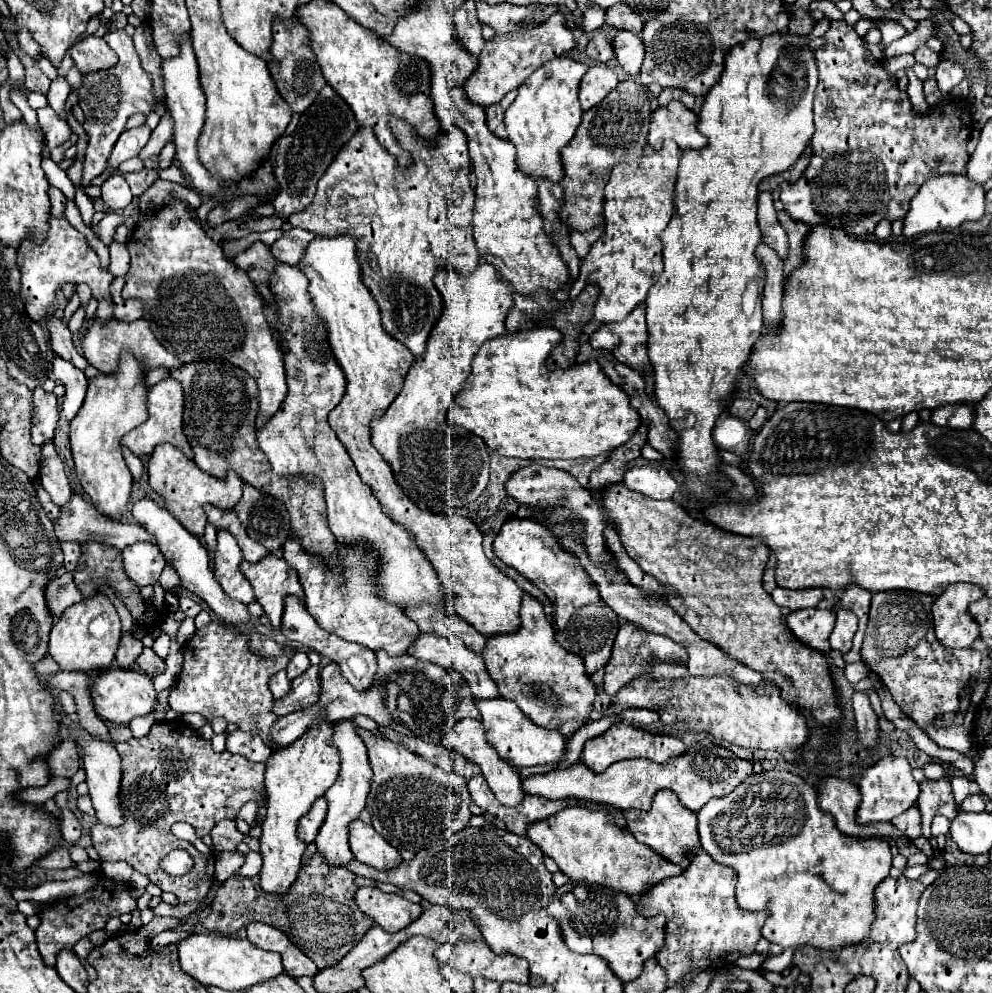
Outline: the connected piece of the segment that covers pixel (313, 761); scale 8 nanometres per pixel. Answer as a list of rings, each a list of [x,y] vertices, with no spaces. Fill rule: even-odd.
[[[315,722],[303,738],[297,738],[291,746],[273,752],[265,762],[269,806],[263,822],[263,834],[259,838],[259,854],[263,856],[259,878],[261,888],[269,894],[283,894],[283,890],[289,890],[291,882],[295,882],[301,868],[301,856],[305,852],[305,844],[299,842],[297,836],[297,822],[307,814],[311,804],[327,792],[327,786],[331,786],[339,774],[339,754],[335,754],[335,746],[327,742],[327,738],[331,738],[331,726],[335,726],[335,722]]]

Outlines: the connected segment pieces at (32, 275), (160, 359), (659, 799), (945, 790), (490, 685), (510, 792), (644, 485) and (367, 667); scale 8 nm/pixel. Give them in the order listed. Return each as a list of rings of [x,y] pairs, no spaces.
[[[51,218],[49,220],[49,232],[45,242],[35,244],[33,240],[25,240],[19,246],[19,272],[21,272],[21,288],[19,296],[23,298],[25,310],[31,320],[47,318],[53,310],[55,292],[65,284],[79,284],[87,282],[93,290],[93,296],[103,300],[109,298],[109,284],[113,282],[113,276],[107,270],[99,268],[97,254],[87,246],[85,236],[75,230],[65,218]]]
[[[97,318],[93,320],[93,324],[87,328],[85,336],[81,338],[81,348],[83,348],[83,356],[87,358],[87,362],[91,366],[95,366],[101,374],[113,374],[117,370],[117,364],[119,364],[119,354],[121,350],[129,350],[135,354],[135,358],[143,364],[145,370],[149,368],[155,368],[155,366],[165,366],[165,368],[179,368],[181,362],[169,354],[161,344],[159,340],[153,336],[151,328],[149,328],[149,322],[147,320],[135,320],[135,322],[119,322],[115,318],[107,320],[105,324],[101,324]]]
[[[659,790],[651,802],[651,810],[627,810],[623,812],[627,820],[627,830],[635,836],[637,842],[647,844],[653,848],[659,856],[669,860],[671,864],[679,866],[679,860],[683,862],[683,868],[687,866],[685,848],[699,848],[699,834],[697,834],[697,816],[679,804],[679,798],[671,790]]]
[[[947,778],[921,784],[921,794],[919,794],[917,802],[919,802],[921,818],[923,818],[923,836],[927,840],[929,840],[929,832],[931,832],[931,820],[935,814],[943,814],[949,820],[953,820],[957,816],[957,804],[953,798],[951,782]]]
[[[417,634],[407,650],[419,660],[427,660],[443,666],[445,670],[455,668],[463,680],[469,684],[475,698],[495,698],[499,690],[487,668],[483,666],[481,654],[475,654],[471,648],[463,646],[459,638],[439,638],[439,634]]]
[[[465,718],[463,722],[457,722],[457,724],[445,734],[443,746],[453,748],[453,750],[461,752],[465,758],[469,758],[471,762],[475,762],[475,764],[481,768],[481,772],[483,772],[483,776],[485,776],[491,792],[495,794],[495,798],[497,798],[501,804],[505,804],[505,806],[519,806],[519,802],[521,802],[523,796],[525,796],[525,792],[521,790],[521,778],[519,778],[515,766],[511,766],[509,762],[503,762],[503,758],[499,758],[499,754],[495,754],[495,748],[491,748],[491,746],[487,744],[487,740],[485,740],[485,730],[483,730],[483,726],[481,726],[479,720]]]
[[[657,464],[629,468],[625,474],[625,484],[631,490],[657,500],[669,500],[677,492],[677,482],[673,480],[673,476]]]
[[[287,596],[287,598],[285,598],[285,614],[283,614],[281,632],[283,632],[285,640],[299,642],[299,644],[303,644],[305,648],[311,646],[317,654],[327,656],[331,662],[339,664],[339,666],[341,666],[341,674],[343,674],[343,676],[349,680],[349,684],[355,686],[357,690],[367,690],[367,688],[373,684],[373,676],[375,676],[375,670],[377,670],[375,652],[373,652],[373,650],[367,650],[365,646],[359,646],[359,644],[351,644],[351,642],[347,642],[347,640],[341,640],[339,636],[335,636],[335,634],[325,632],[323,628],[319,628],[319,624],[315,622],[315,618],[311,618],[311,614],[307,612],[305,604],[299,602],[299,598],[295,598],[295,596]]]

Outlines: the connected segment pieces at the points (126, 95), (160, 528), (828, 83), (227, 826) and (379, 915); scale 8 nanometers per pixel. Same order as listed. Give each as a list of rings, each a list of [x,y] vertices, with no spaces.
[[[109,30],[105,34],[105,42],[117,52],[117,66],[83,76],[83,84],[79,86],[79,106],[85,112],[83,128],[89,136],[89,146],[83,162],[83,186],[91,186],[93,178],[97,178],[107,168],[109,154],[119,134],[125,130],[129,116],[133,116],[135,112],[149,114],[153,110],[153,104],[157,102],[151,94],[151,76],[141,68],[141,60],[133,48],[131,36],[127,36],[125,30]]]
[[[143,498],[143,500],[139,500],[137,504],[133,504],[133,510],[131,510],[131,512],[133,512],[135,520],[137,520],[149,534],[153,534],[153,536],[157,538],[159,550],[161,550],[163,558],[177,570],[177,574],[179,574],[179,578],[181,578],[181,586],[185,586],[187,590],[191,590],[193,594],[197,594],[201,600],[205,600],[205,602],[211,606],[211,610],[213,610],[215,614],[219,614],[227,624],[237,626],[241,632],[245,630],[245,632],[249,634],[249,644],[251,644],[251,650],[253,650],[253,652],[257,652],[257,654],[261,654],[261,656],[279,656],[279,654],[281,654],[281,646],[279,646],[277,642],[273,642],[269,636],[261,634],[255,626],[251,626],[251,624],[249,624],[249,622],[251,622],[251,614],[247,612],[247,608],[245,608],[241,602],[229,598],[229,596],[223,592],[223,588],[219,586],[219,582],[213,578],[213,572],[209,570],[209,556],[207,556],[207,552],[205,552],[205,548],[203,548],[203,544],[199,542],[197,536],[193,536],[191,532],[187,532],[187,530],[185,530],[167,510],[163,510],[155,500]]]
[[[831,20],[831,26],[829,30],[825,32],[825,46],[817,48],[815,52],[815,60],[817,60],[817,70],[819,70],[819,84],[817,84],[817,90],[815,90],[815,104],[813,104],[813,110],[815,110],[815,132],[813,132],[813,138],[811,138],[811,162],[803,174],[803,178],[799,178],[795,184],[783,184],[781,186],[781,202],[785,206],[785,212],[799,220],[799,222],[805,222],[807,226],[815,226],[815,224],[825,224],[825,226],[835,226],[835,228],[841,228],[845,230],[849,236],[871,236],[875,226],[887,218],[887,220],[897,220],[897,218],[905,218],[907,212],[909,212],[909,202],[911,198],[915,196],[915,192],[919,190],[919,186],[927,180],[927,178],[933,178],[933,176],[939,176],[939,174],[963,174],[965,172],[965,166],[967,166],[967,160],[969,160],[969,154],[967,154],[967,138],[969,138],[969,120],[971,120],[971,112],[969,108],[963,108],[963,114],[959,114],[961,118],[945,118],[941,116],[939,112],[929,112],[927,116],[921,116],[921,114],[915,114],[913,112],[913,106],[909,102],[909,96],[907,92],[899,92],[899,88],[885,80],[883,78],[883,66],[871,58],[869,50],[865,48],[867,44],[863,42],[861,36],[857,36],[855,28],[849,26],[845,20]]]
[[[221,820],[221,822],[211,830],[211,838],[213,838],[213,846],[215,846],[219,852],[235,850],[237,844],[243,842],[243,834],[237,830],[235,820]]]
[[[359,888],[355,894],[355,904],[359,910],[385,932],[399,932],[421,916],[421,906],[407,902],[403,896],[385,894],[379,888]]]

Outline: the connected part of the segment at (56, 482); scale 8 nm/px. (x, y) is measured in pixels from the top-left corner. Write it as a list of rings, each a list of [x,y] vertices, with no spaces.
[[[45,444],[41,450],[41,468],[39,468],[39,478],[43,488],[51,494],[53,502],[57,506],[63,506],[71,498],[71,482],[69,476],[65,474],[63,460],[57,456],[53,444]]]

